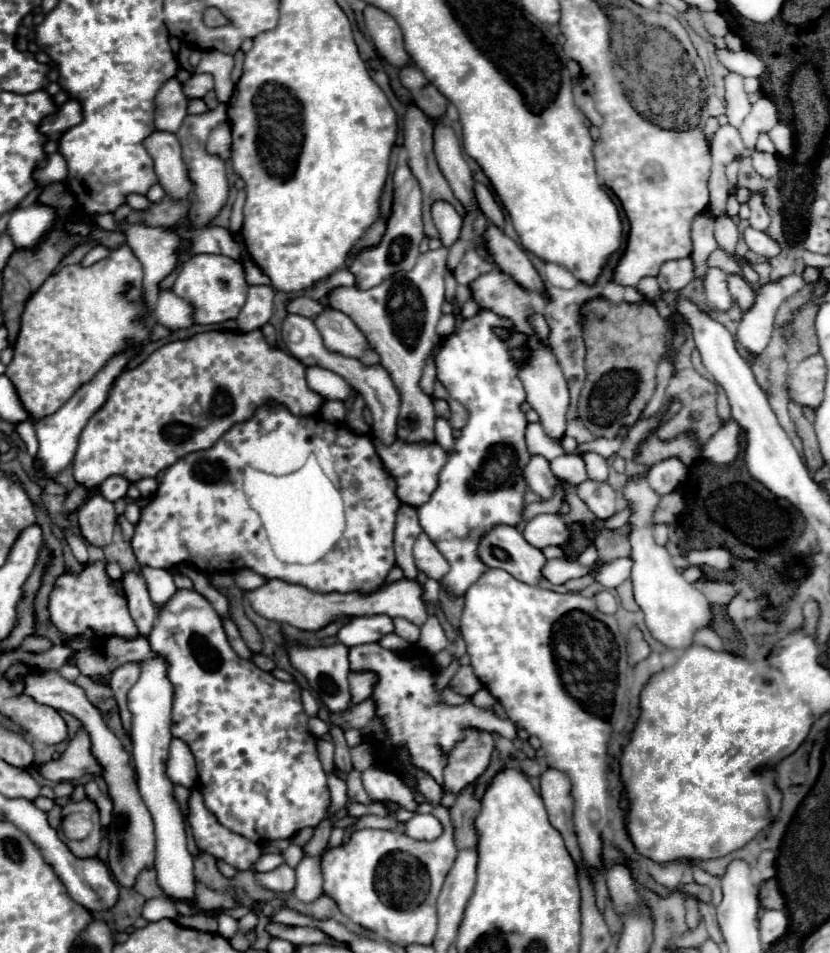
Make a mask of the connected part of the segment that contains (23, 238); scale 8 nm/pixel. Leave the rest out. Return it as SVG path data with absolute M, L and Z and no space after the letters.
M30 205L12 213L6 231L12 235L12 241L18 249L34 247L36 241L46 233L56 221L56 213L44 205Z

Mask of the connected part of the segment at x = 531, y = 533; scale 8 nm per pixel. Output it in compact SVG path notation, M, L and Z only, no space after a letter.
M538 515L526 523L522 535L532 547L542 549L548 545L566 543L570 537L570 531L568 531L568 525L558 515Z

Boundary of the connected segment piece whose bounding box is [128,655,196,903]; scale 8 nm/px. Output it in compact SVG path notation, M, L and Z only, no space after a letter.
M158 655L154 659L142 661L142 673L138 683L128 693L128 707L132 711L132 761L138 775L140 795L154 819L156 829L156 881L158 887L174 901L196 901L196 881L194 881L194 857L186 847L186 825L178 801L174 799L174 783L166 775L168 747L172 741L170 733L170 713L172 713L172 685L166 677L164 659Z

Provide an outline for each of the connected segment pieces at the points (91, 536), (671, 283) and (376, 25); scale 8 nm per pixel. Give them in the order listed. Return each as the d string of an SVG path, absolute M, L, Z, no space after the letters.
M100 493L90 495L90 499L76 511L80 523L80 535L96 547L106 547L112 543L116 511L114 503L108 503Z
M692 257L666 261L660 267L660 273L658 273L658 283L660 283L662 291L680 291L692 279L694 279L694 261L692 261Z
M366 5L364 21L366 21L368 37L390 65L402 67L404 63L410 63L410 57L402 43L402 31L386 11L374 5Z

